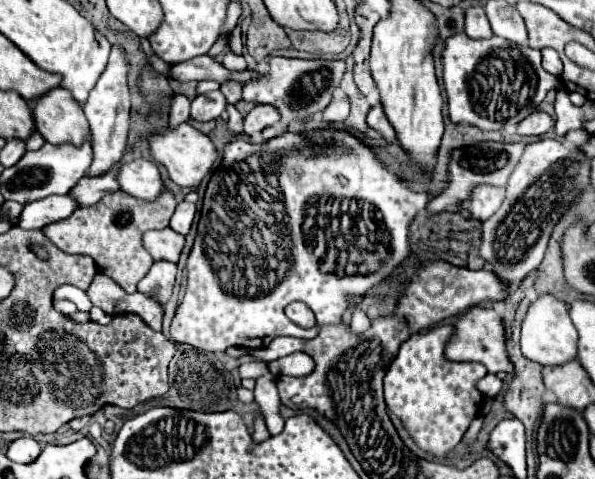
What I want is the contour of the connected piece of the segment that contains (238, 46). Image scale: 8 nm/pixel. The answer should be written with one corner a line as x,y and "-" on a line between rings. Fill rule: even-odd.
237,25
231,36
230,36
230,39
229,39
229,46
230,46
230,49
235,53
235,54
238,54
238,55
241,55
242,54
242,51
243,51
243,41
242,41
242,38
241,38
241,27
240,25

